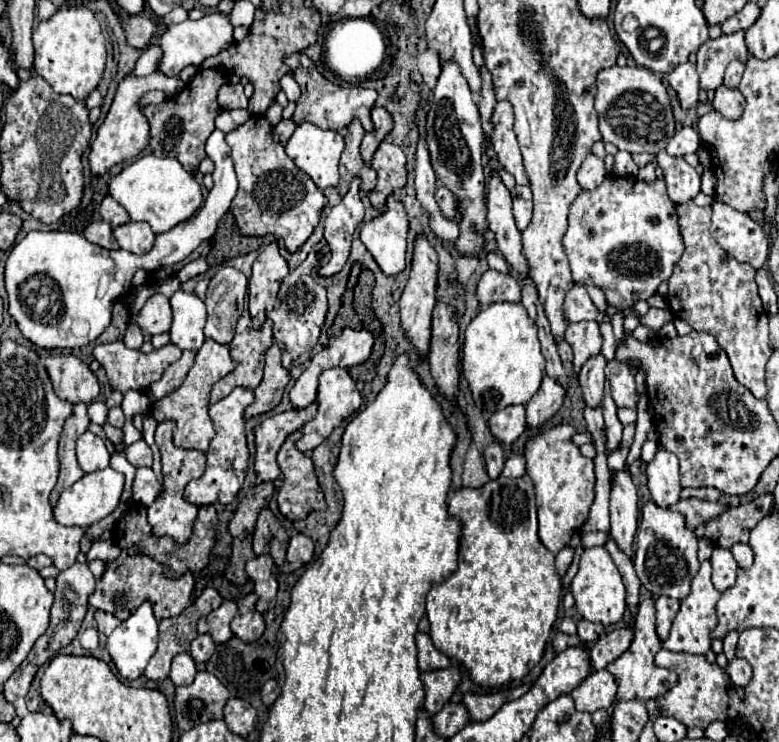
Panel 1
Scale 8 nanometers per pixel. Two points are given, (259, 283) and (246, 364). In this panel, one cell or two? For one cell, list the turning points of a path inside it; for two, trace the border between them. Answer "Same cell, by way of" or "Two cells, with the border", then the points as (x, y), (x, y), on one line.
Two cells, with the border (248, 311), (252, 319), (252, 326), (255, 329), (261, 329), (261, 327), (263, 327), (266, 321)

